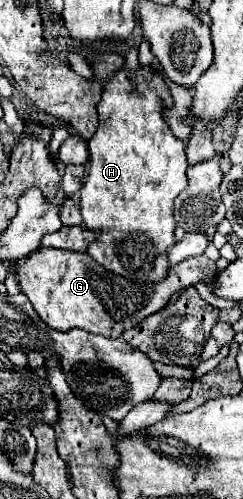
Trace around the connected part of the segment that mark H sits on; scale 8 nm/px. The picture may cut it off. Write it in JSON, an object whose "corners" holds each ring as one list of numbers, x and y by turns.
{"corners":[[138,49,126,53,122,69,106,83,98,103,98,129,88,141,90,169,84,187,80,189,80,211,88,229,100,229,100,235,88,247,94,261,108,267,116,275,136,281,160,281,166,277,168,259,166,249,176,243,174,239,174,197,188,187,186,181,186,153,184,143,176,139,164,121,164,109,172,107,170,91,152,65,140,65]]}

